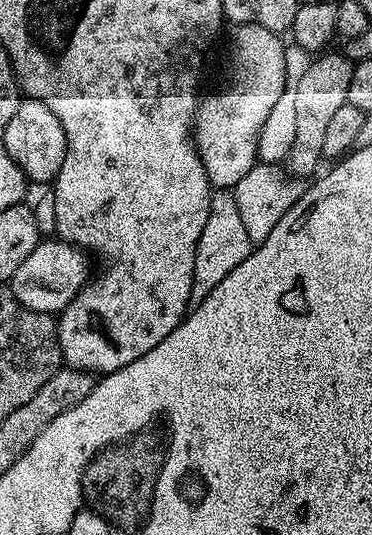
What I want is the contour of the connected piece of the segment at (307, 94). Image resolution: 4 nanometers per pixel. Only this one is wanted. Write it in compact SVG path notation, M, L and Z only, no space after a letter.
M343 52L331 53L320 53L318 57L311 60L307 71L300 76L295 90L293 86L293 112L297 116L297 132L293 136L293 148L289 148L285 166L295 176L311 173L314 175L320 169L320 167L318 168L319 162L324 161L323 149L325 148L327 125L331 123L333 115L337 113L337 108L346 104L349 96L349 80L353 80L355 71L352 59Z

